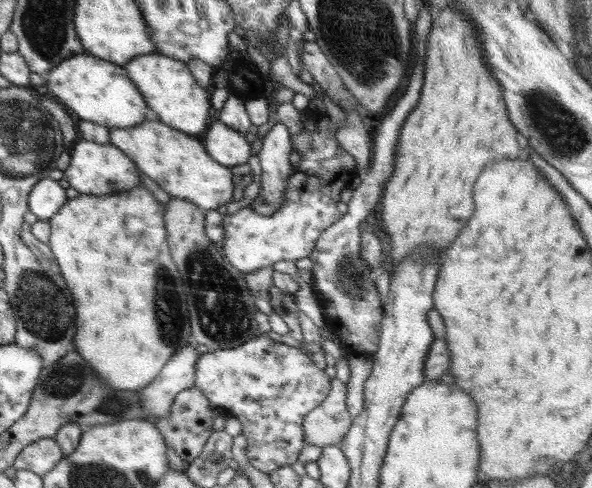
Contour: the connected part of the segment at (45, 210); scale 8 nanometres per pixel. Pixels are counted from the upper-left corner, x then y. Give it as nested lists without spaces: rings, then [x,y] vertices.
[[[42,178],[34,185],[27,201],[30,212],[39,220],[49,220],[67,202],[66,190],[58,180]]]

